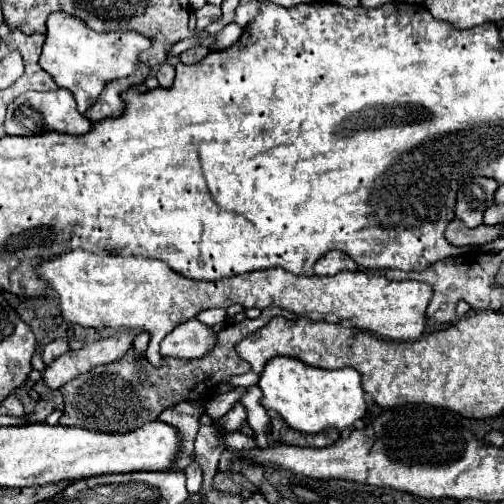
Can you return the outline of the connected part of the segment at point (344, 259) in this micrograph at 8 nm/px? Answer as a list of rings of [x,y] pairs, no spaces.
[[[329,251],[329,253],[325,253],[323,257],[317,259],[317,263],[313,267],[313,271],[317,275],[335,275],[335,273],[339,273],[343,269],[355,271],[357,265],[355,265],[355,261],[347,253],[341,253],[341,251]]]

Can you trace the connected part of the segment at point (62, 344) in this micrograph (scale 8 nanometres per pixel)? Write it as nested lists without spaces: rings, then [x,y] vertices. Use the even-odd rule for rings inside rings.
[[[67,339],[51,341],[51,343],[43,349],[43,361],[45,361],[45,365],[49,365],[51,361],[55,361],[57,357],[61,357],[61,355],[63,355],[63,353],[67,353],[67,351],[71,351],[71,347],[69,347],[69,341],[67,341]]]

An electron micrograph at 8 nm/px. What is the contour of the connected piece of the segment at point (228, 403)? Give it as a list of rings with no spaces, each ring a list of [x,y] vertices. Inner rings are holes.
[[[235,389],[235,391],[229,391],[229,393],[215,395],[213,401],[209,401],[209,403],[205,405],[205,413],[207,413],[213,421],[221,419],[221,417],[239,401],[239,397],[241,397],[243,393],[245,393],[245,389]],[[215,417],[217,417],[217,419],[215,419]]]

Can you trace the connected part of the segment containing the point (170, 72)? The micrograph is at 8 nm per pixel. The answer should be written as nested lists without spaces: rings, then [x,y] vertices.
[[[163,63],[163,65],[157,69],[155,77],[159,79],[159,85],[161,85],[161,87],[171,87],[171,85],[173,85],[173,77],[175,77],[175,67],[169,65],[169,63]]]

